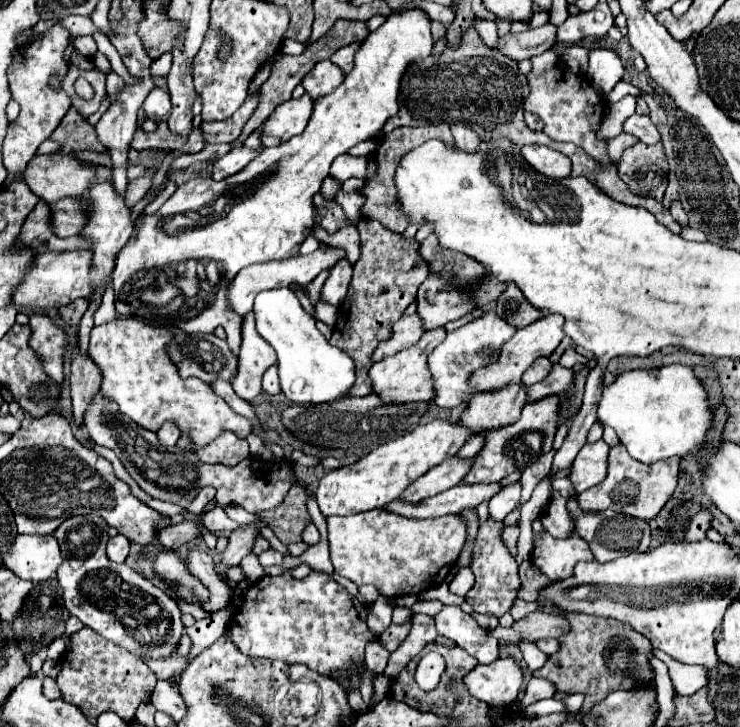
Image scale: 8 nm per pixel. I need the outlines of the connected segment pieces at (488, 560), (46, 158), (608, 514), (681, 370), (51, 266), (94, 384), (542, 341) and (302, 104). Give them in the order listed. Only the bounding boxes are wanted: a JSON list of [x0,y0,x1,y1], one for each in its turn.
[[466,517,520,617],[24,155,96,203],[566,495,650,563],[598,365,710,463],[14,249,92,311],[70,351,100,427],[472,313,564,391],[262,93,314,147]]

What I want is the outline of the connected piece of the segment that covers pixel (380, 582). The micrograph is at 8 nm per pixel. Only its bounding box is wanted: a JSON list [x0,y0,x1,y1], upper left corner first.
[326,509,466,599]

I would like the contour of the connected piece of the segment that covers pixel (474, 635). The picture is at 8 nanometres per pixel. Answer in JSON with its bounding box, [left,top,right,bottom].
[434,605,498,663]

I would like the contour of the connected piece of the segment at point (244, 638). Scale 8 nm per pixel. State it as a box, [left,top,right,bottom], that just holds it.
[226,571,374,675]

